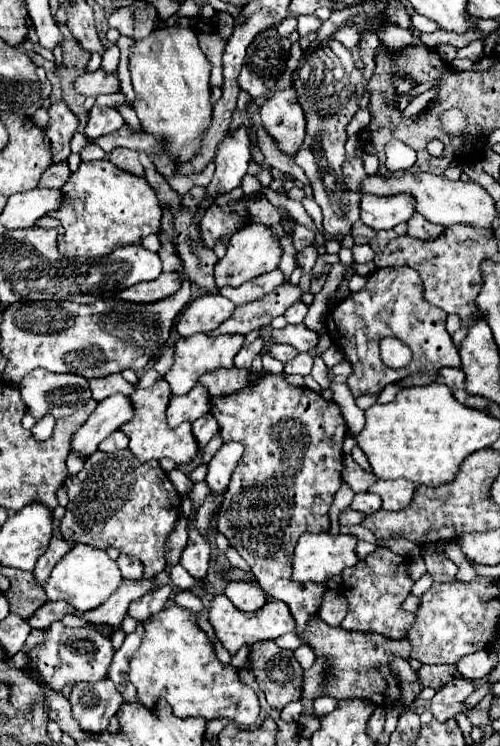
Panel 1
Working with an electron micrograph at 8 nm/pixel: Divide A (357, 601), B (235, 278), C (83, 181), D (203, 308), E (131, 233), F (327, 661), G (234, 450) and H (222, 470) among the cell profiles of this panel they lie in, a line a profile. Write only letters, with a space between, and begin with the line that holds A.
A
B
C E
D
F
G H

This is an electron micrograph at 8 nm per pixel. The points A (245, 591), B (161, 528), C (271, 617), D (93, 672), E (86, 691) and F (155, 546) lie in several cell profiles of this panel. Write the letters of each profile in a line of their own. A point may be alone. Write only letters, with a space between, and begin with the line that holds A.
A
B F
C
D
E

